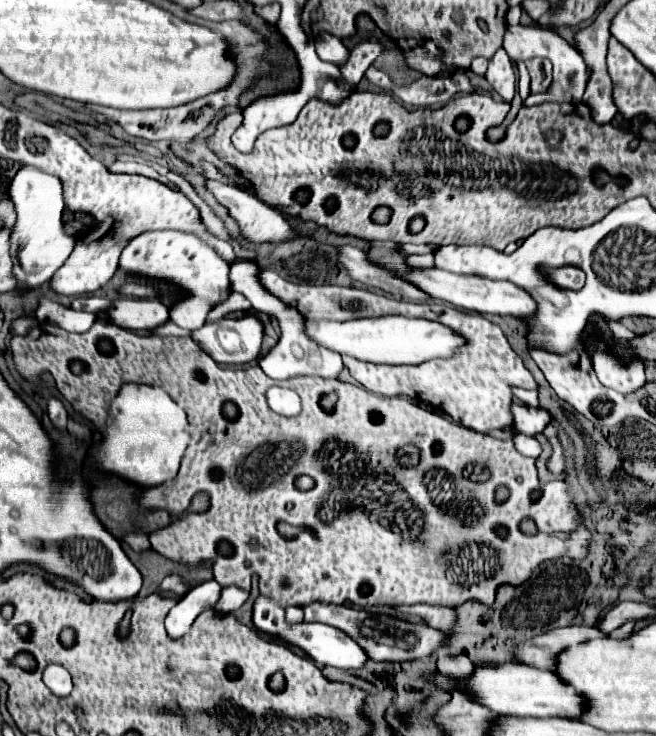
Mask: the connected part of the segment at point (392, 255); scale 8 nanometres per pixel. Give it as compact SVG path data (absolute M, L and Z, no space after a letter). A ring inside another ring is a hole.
M370 248L370 260L396 270L400 276L416 284L420 290L430 294L434 300L448 302L456 308L480 312L480 314L498 314L498 316L514 316L514 318L526 318L536 312L536 302L534 298L524 290L518 288L516 284L510 284L508 280L490 280L490 278L480 278L480 276L458 276L454 272L446 272L440 268L428 268L428 270L412 270L406 266L406 256L402 252L388 252L384 248Z

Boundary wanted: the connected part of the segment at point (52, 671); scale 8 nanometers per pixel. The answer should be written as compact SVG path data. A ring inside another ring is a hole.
M48 665L43 672L43 682L58 697L70 695L73 689L72 677L60 665Z

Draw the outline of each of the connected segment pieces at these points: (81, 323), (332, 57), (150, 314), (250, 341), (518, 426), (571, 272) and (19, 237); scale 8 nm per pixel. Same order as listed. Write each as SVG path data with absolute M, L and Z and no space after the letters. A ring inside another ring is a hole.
M48 298L40 300L40 308L36 310L36 318L42 324L56 324L56 326L72 333L84 333L88 331L96 321L97 317L93 313L85 311L75 312L58 302L52 302Z
M322 32L318 38L316 38L316 54L320 60L324 62L332 62L336 66L344 64L346 58L348 58L348 48L342 44L340 38L336 36L330 36L328 32Z
M112 300L112 324L126 330L154 330L168 320L168 308L160 300Z
M254 314L238 320L222 318L194 330L192 338L218 364L246 364L260 354L264 324Z
M510 404L510 412L512 412L512 428L516 434L524 434L524 436L536 436L542 434L544 428L550 424L552 416L548 410L544 408L530 408L524 404Z
M564 266L564 268L557 268L548 270L542 268L546 272L546 276L550 282L560 284L562 288L572 288L572 290L580 290L584 286L584 272L572 266Z
M24 166L10 184L10 196L18 214L18 222L14 226L14 232L10 234L14 274L18 282L28 284L30 288L38 288L46 284L52 274L68 260L76 244L76 240L64 232L62 224L62 182L54 174L42 172L40 168Z

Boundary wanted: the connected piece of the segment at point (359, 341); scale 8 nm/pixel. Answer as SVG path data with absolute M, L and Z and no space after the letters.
M380 316L380 318L362 318L348 322L330 322L330 320L306 320L308 334L322 346L348 354L362 362L376 364L422 364L432 358L450 358L458 348L466 344L466 338L450 330L440 322L426 318L406 318L406 316Z

